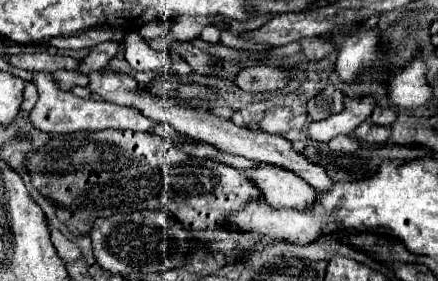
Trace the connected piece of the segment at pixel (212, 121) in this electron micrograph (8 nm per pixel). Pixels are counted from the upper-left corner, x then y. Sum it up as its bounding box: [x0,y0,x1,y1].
[90,72,334,190]

